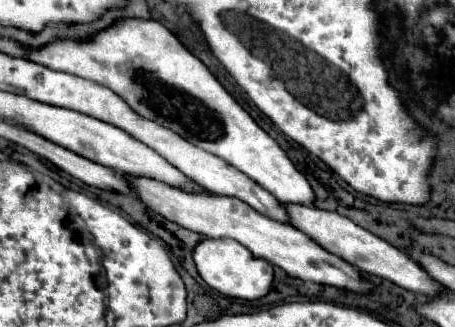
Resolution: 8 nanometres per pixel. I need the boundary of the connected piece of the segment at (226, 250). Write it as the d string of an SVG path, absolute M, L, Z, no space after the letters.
M205 238L197 244L193 252L197 270L201 278L215 288L217 292L231 296L231 298L243 298L243 300L257 300L269 294L273 284L273 264L269 264L263 258L255 258L245 246L241 246L235 240L211 240Z

